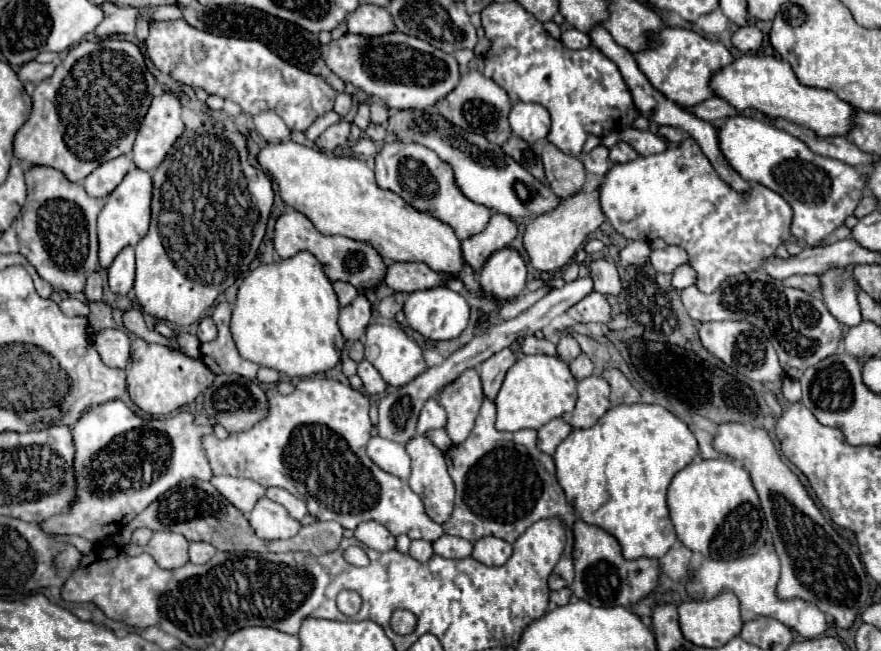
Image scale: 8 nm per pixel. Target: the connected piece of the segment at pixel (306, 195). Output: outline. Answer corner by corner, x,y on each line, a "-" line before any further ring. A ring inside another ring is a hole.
291,140
261,148
257,160
273,174
281,200
297,212
303,212
321,234
341,234
367,242
385,260
425,262
433,270
461,278
467,290
481,292
473,270
461,258
461,246
453,228
425,212
413,210
395,192
381,190
375,184
373,170
363,160
353,156
328,156
323,150
307,148

